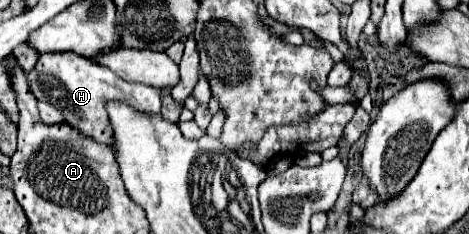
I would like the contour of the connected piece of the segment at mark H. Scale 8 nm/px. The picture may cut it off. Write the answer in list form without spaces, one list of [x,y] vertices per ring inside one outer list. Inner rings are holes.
[[[72,51],[64,53],[42,53],[38,57],[36,67],[32,73],[26,73],[28,87],[32,89],[32,95],[38,101],[46,101],[60,109],[64,113],[64,121],[68,125],[80,129],[80,133],[96,139],[98,143],[112,143],[112,129],[108,123],[108,115],[104,109],[104,101],[118,99],[128,103],[134,109],[148,111],[148,113],[160,113],[160,97],[162,91],[158,87],[142,85],[142,83],[128,83],[120,77],[116,77],[110,69],[104,69],[104,65],[96,63],[94,59],[80,57]]]

